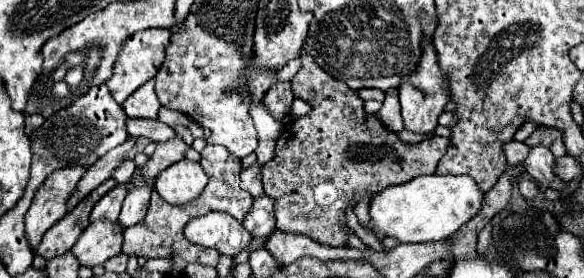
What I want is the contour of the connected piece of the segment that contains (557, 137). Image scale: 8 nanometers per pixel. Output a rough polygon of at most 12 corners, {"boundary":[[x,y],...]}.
{"boundary":[[552,127],[534,131],[524,143],[544,145],[554,157],[566,155],[562,133]]}

